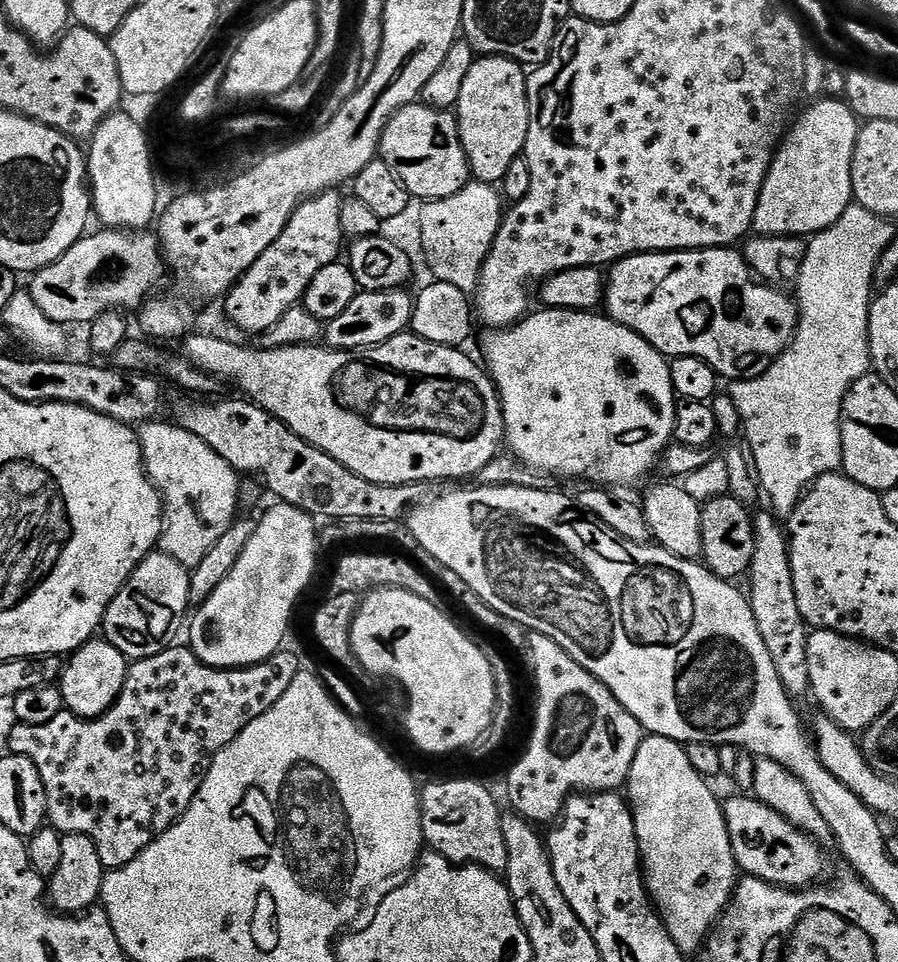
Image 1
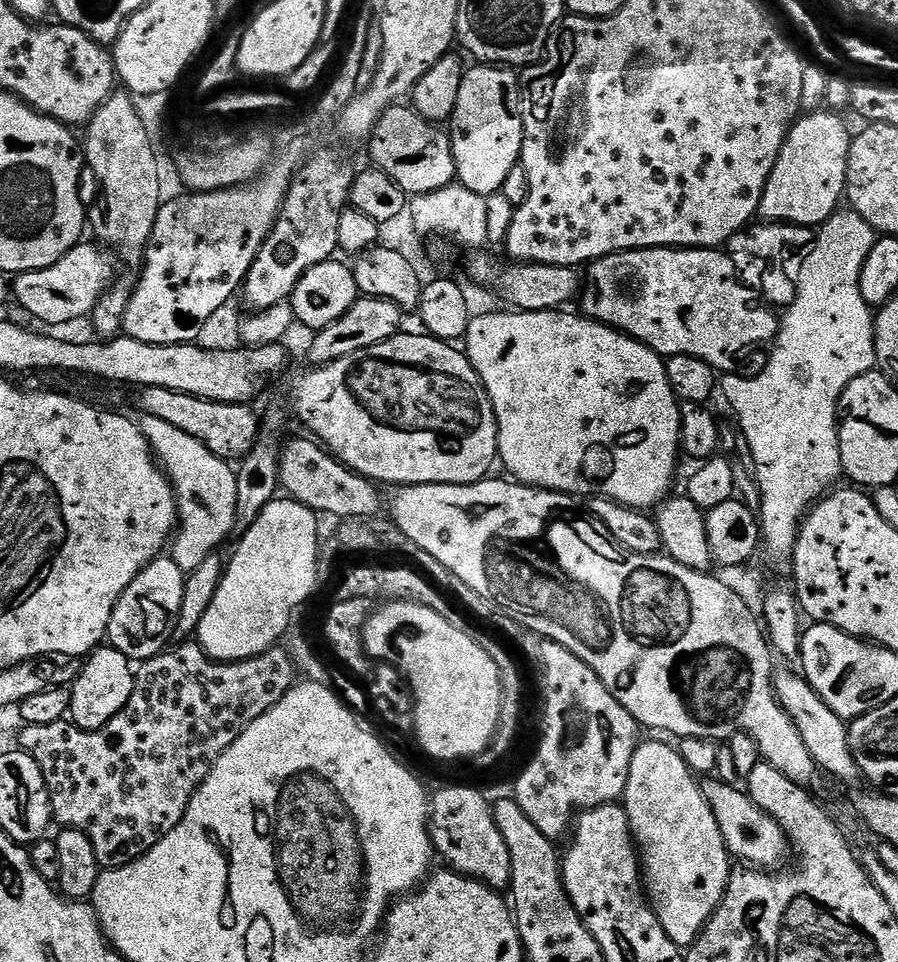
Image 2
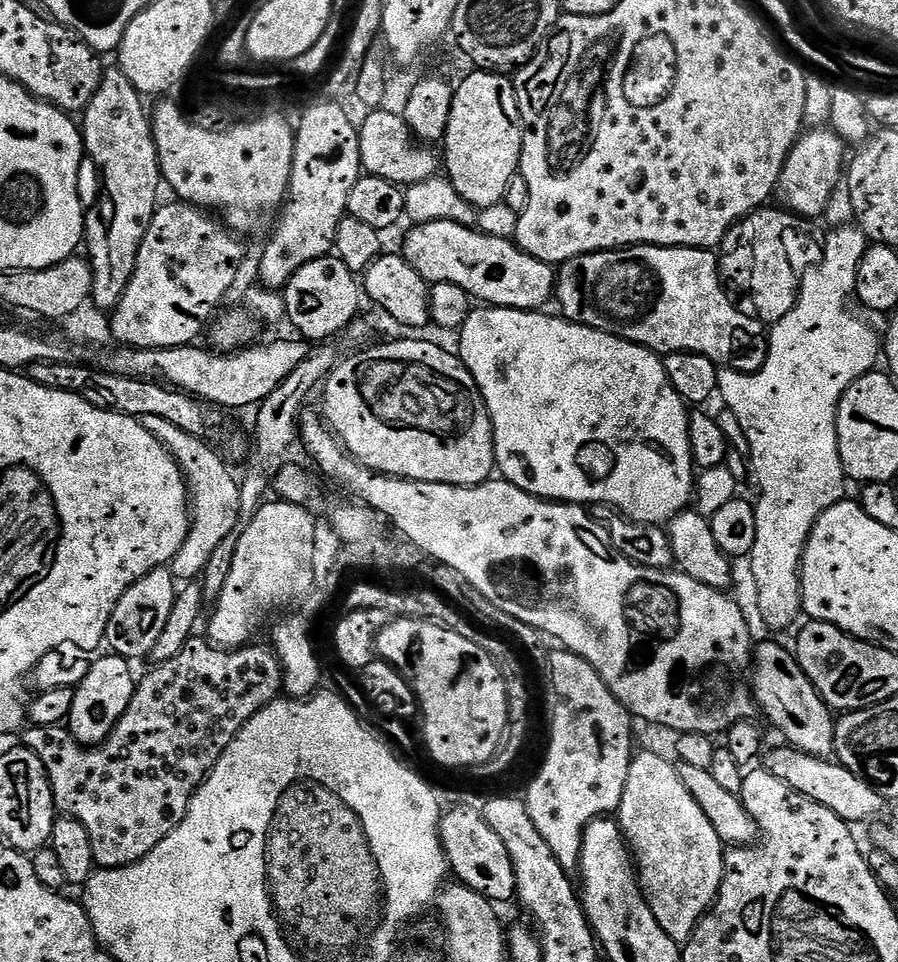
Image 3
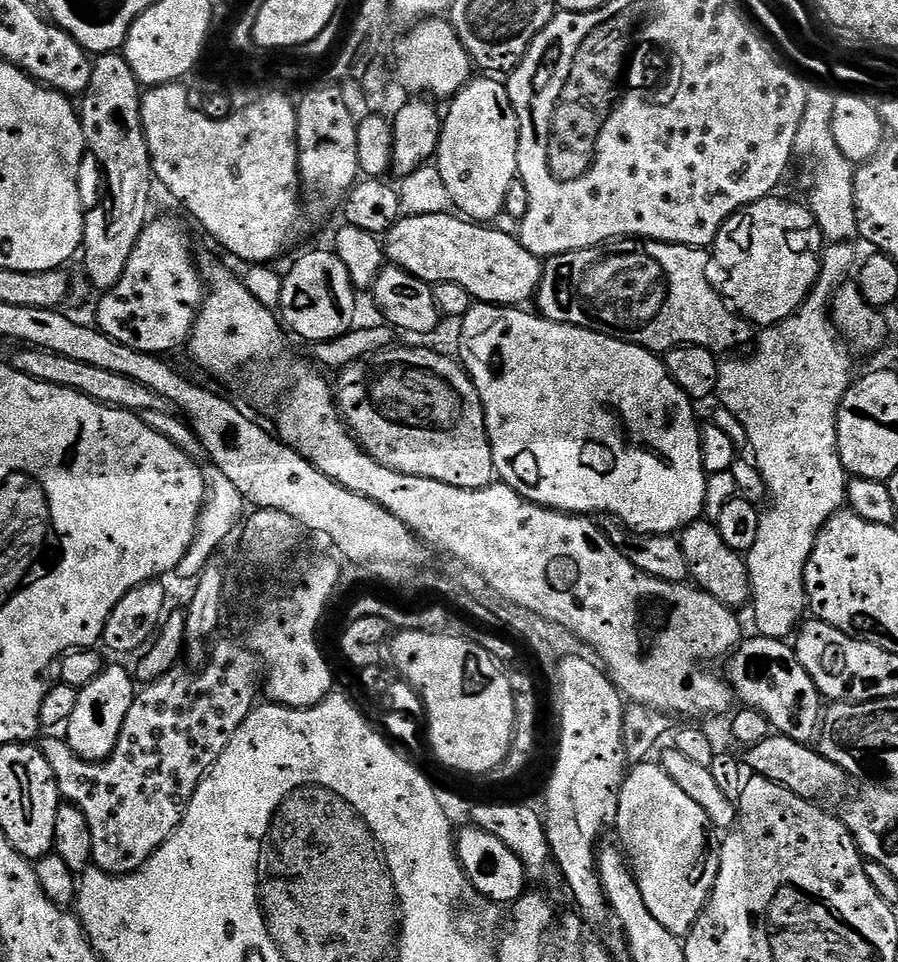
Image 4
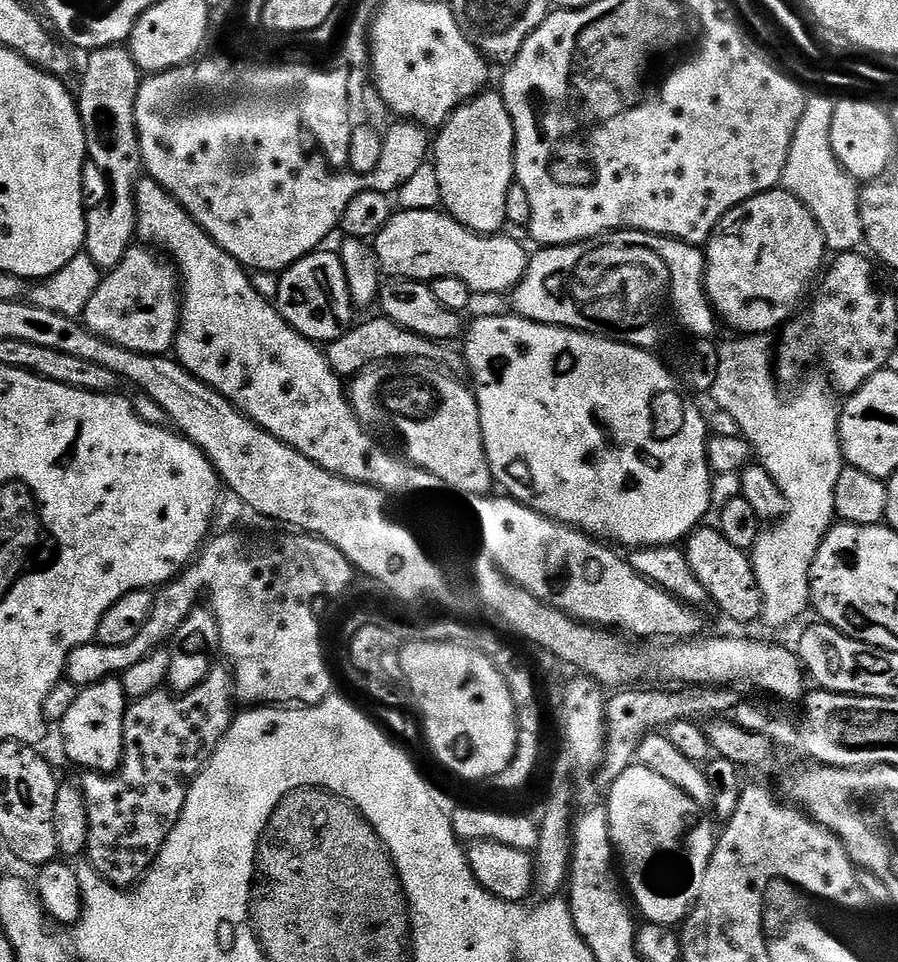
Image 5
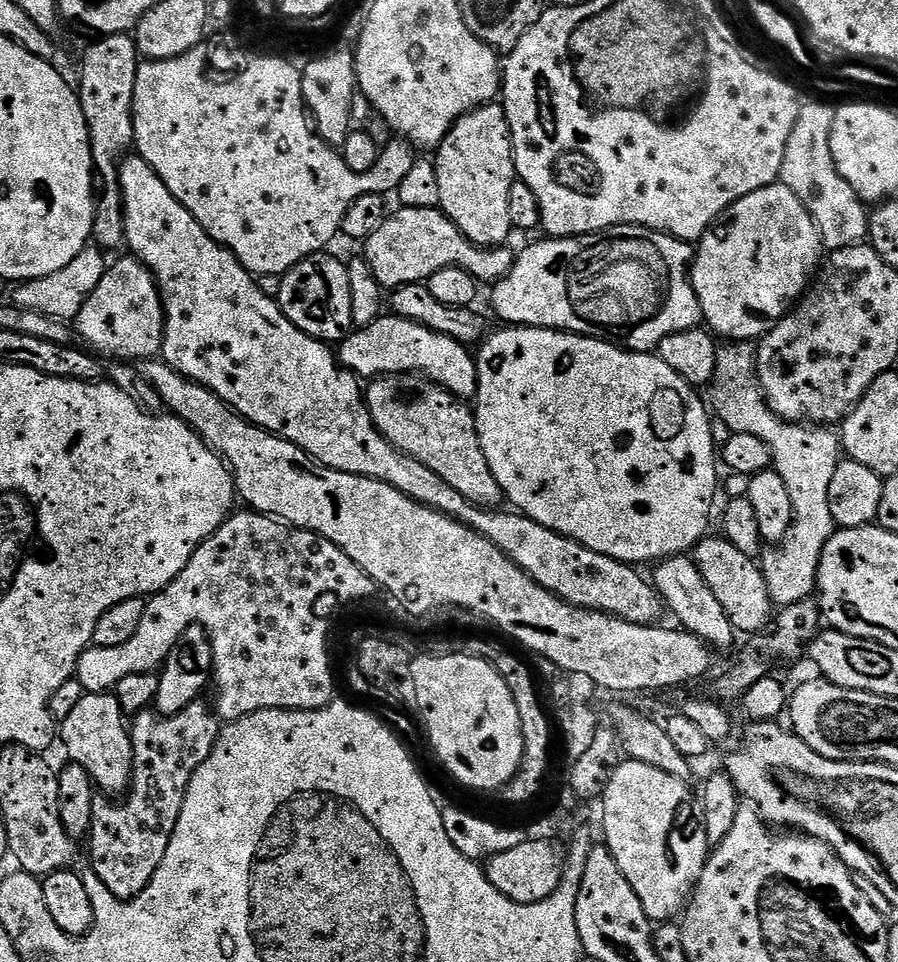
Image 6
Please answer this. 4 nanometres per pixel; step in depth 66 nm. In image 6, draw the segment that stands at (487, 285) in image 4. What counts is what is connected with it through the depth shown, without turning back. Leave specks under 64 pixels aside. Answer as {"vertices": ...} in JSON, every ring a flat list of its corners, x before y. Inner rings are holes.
{"vertices":[[400,206,397,209,362,244,363,259,367,260,370,270,374,270,374,278,378,278,381,288,395,290,407,284,423,284,444,268,461,268,477,282,501,280,512,269,514,252,511,252,511,247,479,248,460,233,458,226,454,226,454,222,450,222,450,218,439,207]]}

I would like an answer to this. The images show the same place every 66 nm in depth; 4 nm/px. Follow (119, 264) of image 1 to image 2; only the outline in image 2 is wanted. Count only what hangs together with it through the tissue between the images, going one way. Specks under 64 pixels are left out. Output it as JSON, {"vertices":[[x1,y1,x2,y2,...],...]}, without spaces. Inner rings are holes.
{"vertices":[[77,244,62,258,58,258,54,266,19,273,10,284,14,300,16,298,41,325,71,321,73,318,89,315,94,310,98,298,104,296,105,290,114,279,113,257,103,247,92,244]]}

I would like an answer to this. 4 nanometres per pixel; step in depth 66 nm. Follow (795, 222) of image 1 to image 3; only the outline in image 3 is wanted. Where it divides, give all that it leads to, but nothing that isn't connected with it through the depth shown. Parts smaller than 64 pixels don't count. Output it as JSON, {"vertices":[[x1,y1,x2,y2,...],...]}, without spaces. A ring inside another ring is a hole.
{"vertices":[[821,126,815,130,808,130,801,135,795,146,790,150,790,154,784,163,784,169,780,175,778,185,778,200,787,211,794,212,798,216,805,218,823,217,828,211,828,204,831,196,837,190,838,183,841,181,842,173,846,168,846,156,844,160,845,141,841,140,837,132,829,130,827,127]]}

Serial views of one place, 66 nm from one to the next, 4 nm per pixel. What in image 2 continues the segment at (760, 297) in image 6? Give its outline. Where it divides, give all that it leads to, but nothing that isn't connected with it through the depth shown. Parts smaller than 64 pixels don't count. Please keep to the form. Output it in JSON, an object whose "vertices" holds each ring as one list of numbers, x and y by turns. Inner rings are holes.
{"vertices":[[756,222,731,236,726,252,732,257,740,279,748,287,755,288,769,305,787,306,794,302,798,274,802,270,802,262,812,250,813,243,813,229,804,228,801,224]]}

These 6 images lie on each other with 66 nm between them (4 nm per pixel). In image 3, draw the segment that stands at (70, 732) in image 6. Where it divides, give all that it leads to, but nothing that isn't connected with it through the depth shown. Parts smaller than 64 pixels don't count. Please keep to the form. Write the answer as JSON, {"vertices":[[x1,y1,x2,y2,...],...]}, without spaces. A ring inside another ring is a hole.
{"vertices":[[115,654,107,655,89,667,86,678,74,689,74,706,68,715,66,727,80,744,101,744,112,733,122,714,126,714,138,683,137,677,132,677,133,665,129,661]]}

